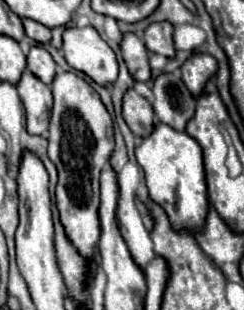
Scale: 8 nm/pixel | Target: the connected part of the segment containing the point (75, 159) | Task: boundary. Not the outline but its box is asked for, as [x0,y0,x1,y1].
[49,71,113,259]

